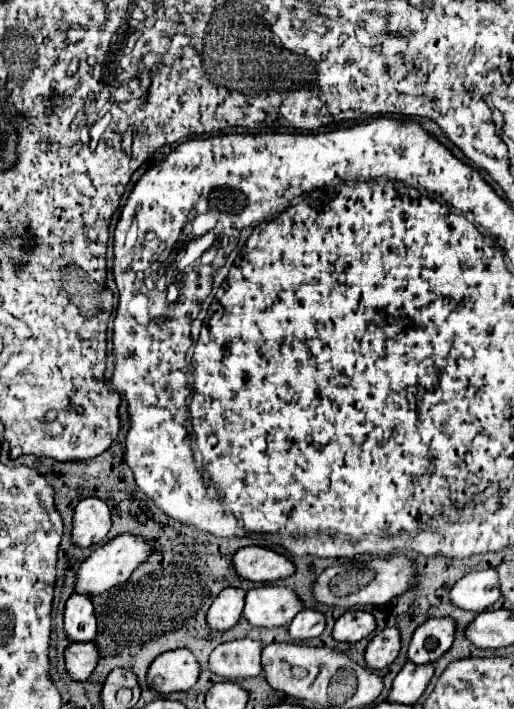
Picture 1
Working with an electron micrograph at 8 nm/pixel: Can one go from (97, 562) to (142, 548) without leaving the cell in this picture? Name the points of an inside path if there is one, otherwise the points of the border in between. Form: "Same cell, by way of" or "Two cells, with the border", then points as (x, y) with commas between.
Same cell, by way of (107, 558)

